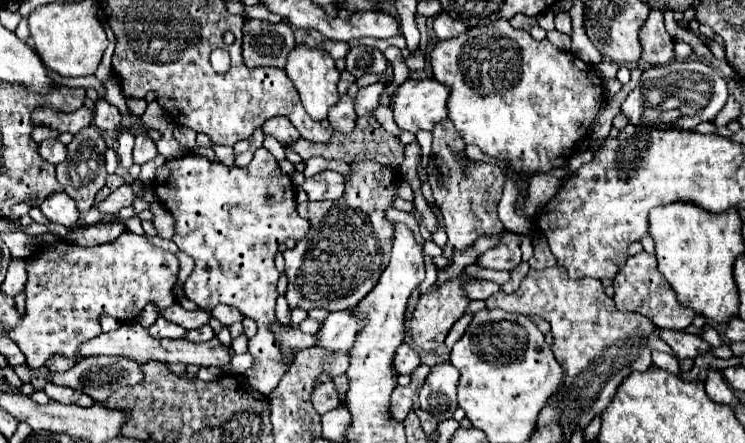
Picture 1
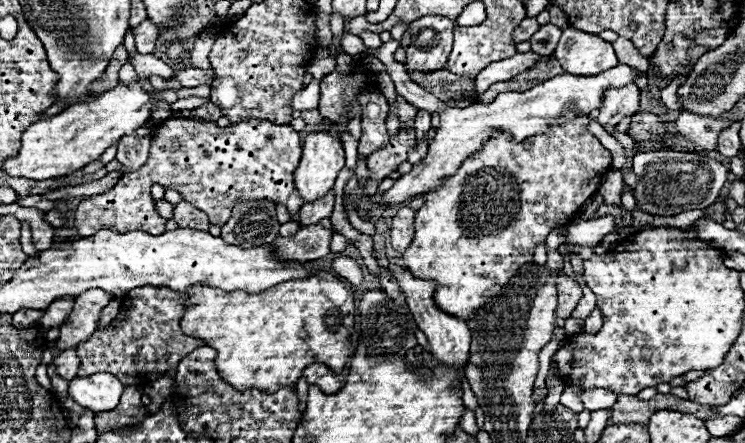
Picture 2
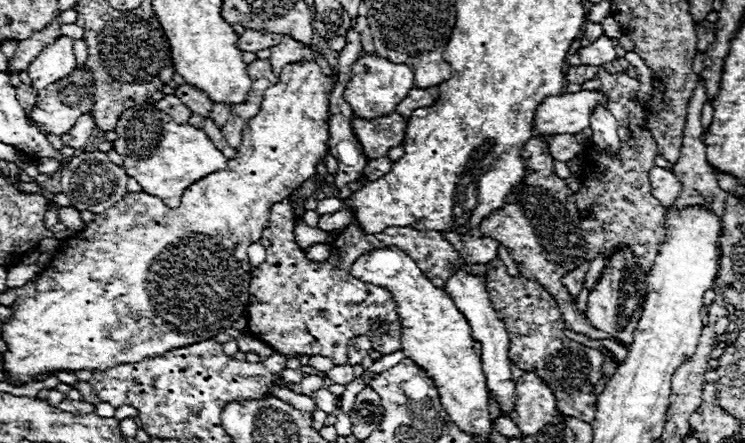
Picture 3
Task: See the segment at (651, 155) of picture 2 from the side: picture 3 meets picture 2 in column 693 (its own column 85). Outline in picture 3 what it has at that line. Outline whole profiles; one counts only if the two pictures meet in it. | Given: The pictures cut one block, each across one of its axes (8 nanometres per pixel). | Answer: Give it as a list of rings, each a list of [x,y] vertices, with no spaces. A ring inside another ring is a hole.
[[[82,152],[70,158],[70,162],[60,170],[60,186],[62,192],[70,198],[70,206],[100,214],[124,198],[124,194],[128,192],[128,174],[122,166],[110,162],[104,152]]]

